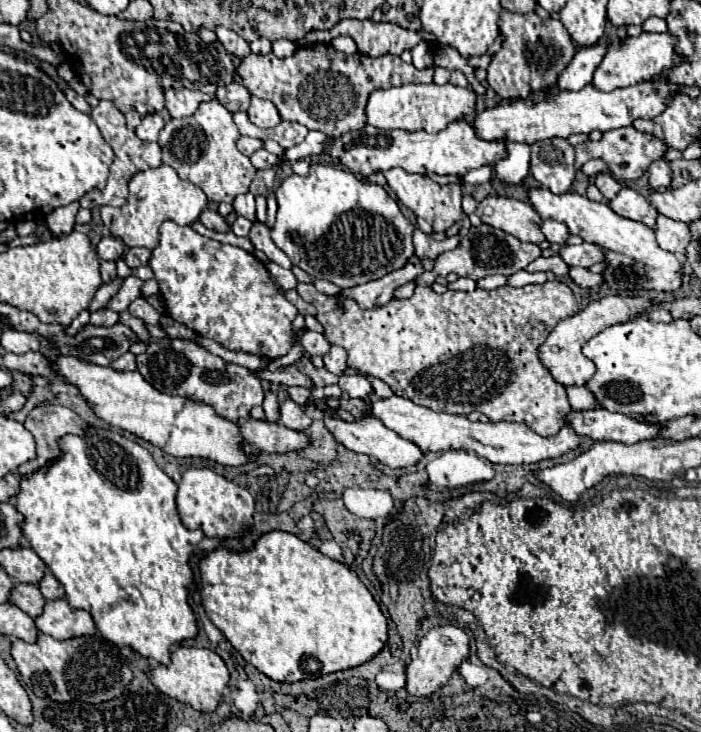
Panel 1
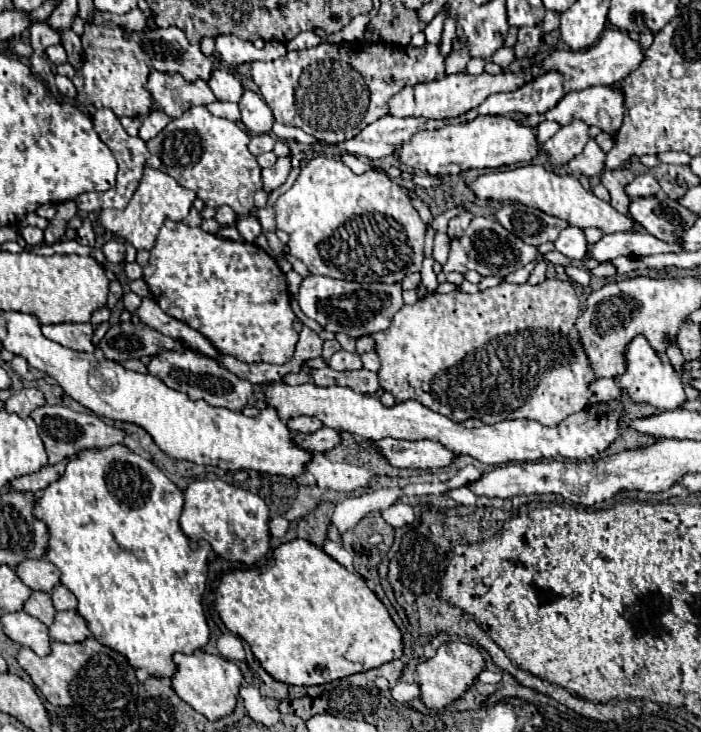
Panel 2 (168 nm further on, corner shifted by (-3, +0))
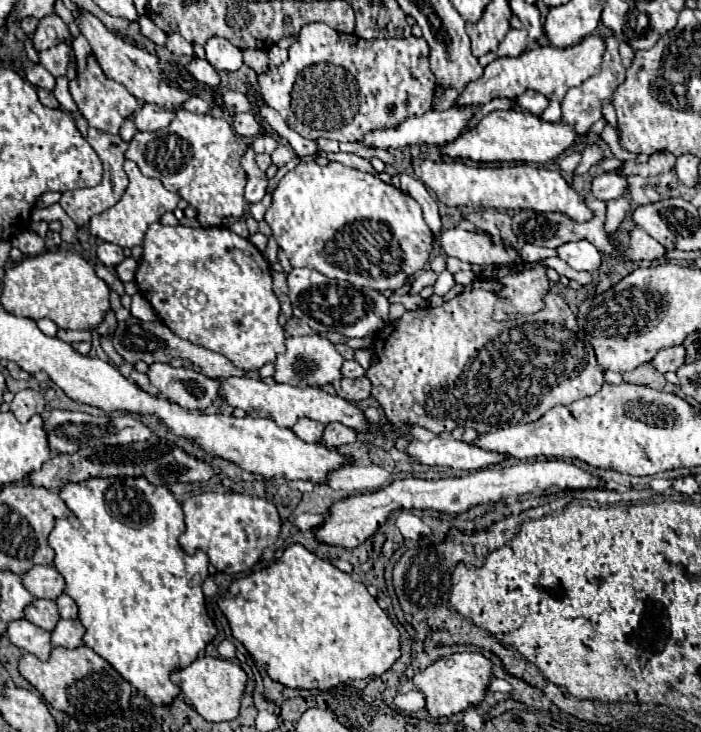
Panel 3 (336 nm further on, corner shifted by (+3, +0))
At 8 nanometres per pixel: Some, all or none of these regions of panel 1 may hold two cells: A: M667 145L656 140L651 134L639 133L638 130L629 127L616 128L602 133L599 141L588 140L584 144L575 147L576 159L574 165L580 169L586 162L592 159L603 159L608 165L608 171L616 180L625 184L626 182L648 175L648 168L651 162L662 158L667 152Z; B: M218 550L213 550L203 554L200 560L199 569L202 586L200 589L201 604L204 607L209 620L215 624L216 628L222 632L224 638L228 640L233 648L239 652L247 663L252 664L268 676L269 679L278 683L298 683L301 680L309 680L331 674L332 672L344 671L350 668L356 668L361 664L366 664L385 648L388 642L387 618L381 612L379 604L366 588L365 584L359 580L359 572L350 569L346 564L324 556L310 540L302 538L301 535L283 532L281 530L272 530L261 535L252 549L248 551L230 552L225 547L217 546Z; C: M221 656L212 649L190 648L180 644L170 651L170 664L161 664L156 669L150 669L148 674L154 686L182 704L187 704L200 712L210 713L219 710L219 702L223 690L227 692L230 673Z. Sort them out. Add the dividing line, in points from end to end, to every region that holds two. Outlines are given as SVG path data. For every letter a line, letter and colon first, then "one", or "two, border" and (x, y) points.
A: one
B: one
C: one

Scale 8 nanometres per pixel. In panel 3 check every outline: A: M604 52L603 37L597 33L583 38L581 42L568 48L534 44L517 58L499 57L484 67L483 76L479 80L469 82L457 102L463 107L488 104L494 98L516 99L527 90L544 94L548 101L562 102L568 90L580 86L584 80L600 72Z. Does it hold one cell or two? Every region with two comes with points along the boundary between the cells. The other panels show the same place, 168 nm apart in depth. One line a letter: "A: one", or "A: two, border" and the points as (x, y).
A: one

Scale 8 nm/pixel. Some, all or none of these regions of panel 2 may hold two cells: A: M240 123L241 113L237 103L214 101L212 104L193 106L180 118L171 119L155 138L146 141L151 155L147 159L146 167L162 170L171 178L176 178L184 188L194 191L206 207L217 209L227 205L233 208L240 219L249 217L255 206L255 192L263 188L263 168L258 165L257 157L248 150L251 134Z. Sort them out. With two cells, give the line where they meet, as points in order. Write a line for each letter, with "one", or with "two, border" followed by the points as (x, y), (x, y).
A: two, border (207, 105), (207, 109), (211, 113), (220, 117), (226, 117), (239, 124)

